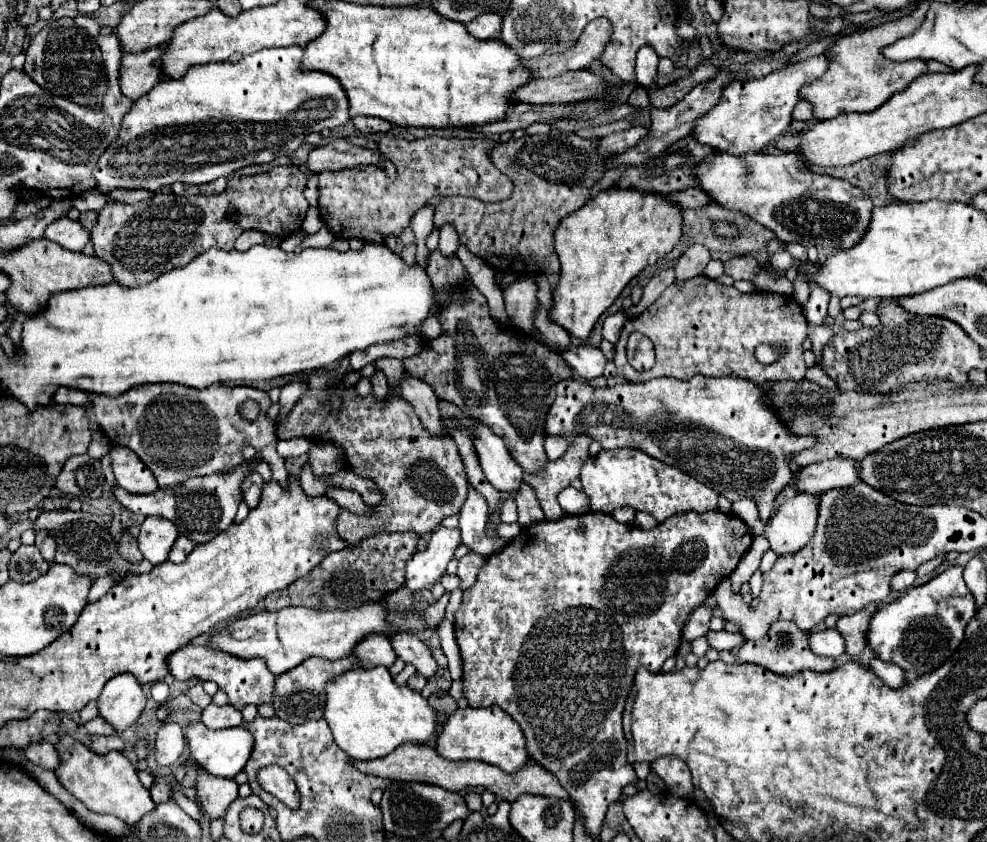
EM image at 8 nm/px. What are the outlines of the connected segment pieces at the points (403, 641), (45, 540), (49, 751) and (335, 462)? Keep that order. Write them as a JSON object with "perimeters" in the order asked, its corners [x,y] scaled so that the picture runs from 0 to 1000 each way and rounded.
{"perimeters":[[[[405,749],[401,757],[393,757],[397,761],[397,768],[401,771],[401,778],[409,783],[411,787],[417,787],[421,797],[430,804],[438,804],[444,795],[440,780],[436,778],[434,768],[415,749]]],[[[43,628],[43,631],[36,633],[36,650],[41,652],[41,657],[43,657],[43,662],[45,662],[47,666],[55,666],[57,643],[55,643],[55,638],[53,638],[47,628]]],[[[39,880],[36,885],[28,885],[28,890],[24,892],[24,897],[28,899],[28,904],[32,904],[32,906],[36,906],[36,909],[41,909],[41,911],[45,911],[45,913],[57,913],[59,909],[59,892],[57,892],[57,887],[53,885],[53,882],[49,882],[49,880]]],[[[316,526],[312,538],[312,550],[316,552],[318,564],[336,564],[349,557],[349,543],[336,526]]]]}

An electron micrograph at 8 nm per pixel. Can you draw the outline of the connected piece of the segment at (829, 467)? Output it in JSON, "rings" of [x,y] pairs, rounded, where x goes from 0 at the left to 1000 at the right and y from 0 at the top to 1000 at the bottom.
{"rings":[[[837,545],[829,550],[821,550],[806,562],[806,583],[817,583],[831,588],[839,581],[861,578],[871,574],[869,550],[861,545]]]}

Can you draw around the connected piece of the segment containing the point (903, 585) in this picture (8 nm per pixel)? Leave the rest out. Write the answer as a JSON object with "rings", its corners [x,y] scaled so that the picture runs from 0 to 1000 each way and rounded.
{"rings":[[[912,678],[912,681],[908,681],[904,685],[904,700],[906,702],[916,702],[916,700],[924,697],[926,688],[928,688],[928,681],[926,678]]]}

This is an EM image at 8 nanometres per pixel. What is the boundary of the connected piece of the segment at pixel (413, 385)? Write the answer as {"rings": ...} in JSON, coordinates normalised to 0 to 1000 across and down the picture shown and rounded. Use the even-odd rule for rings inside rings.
{"rings":[[[409,443],[407,452],[405,452],[405,464],[407,464],[407,471],[419,481],[421,493],[426,495],[430,510],[434,510],[436,514],[442,514],[442,517],[450,512],[450,507],[446,502],[444,471],[434,455]]]}

